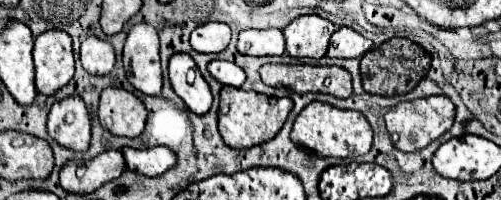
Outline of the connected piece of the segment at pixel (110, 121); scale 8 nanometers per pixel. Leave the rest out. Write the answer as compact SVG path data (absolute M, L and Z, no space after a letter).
M107 87L99 97L99 123L113 135L137 137L147 119L145 105L131 93L119 87Z

